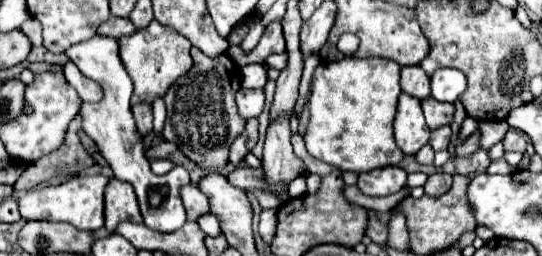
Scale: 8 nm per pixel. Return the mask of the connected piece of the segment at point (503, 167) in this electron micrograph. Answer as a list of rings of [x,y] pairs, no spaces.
[[[501,158],[497,161],[492,162],[489,165],[487,172],[489,174],[508,175],[513,173],[515,170],[515,168],[509,166],[507,162],[505,162],[504,158]]]

